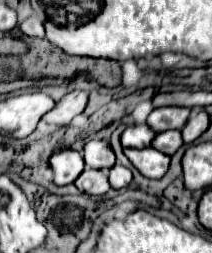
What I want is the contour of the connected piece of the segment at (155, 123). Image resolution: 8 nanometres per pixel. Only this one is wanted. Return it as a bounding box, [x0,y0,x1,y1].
[147,107,189,131]

